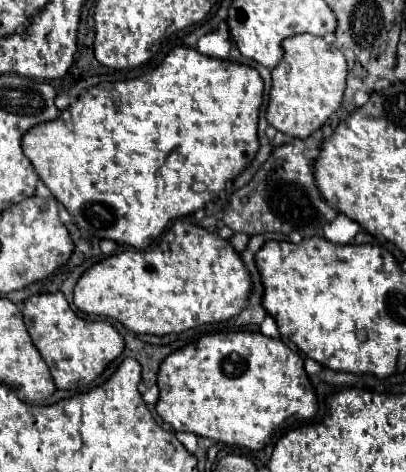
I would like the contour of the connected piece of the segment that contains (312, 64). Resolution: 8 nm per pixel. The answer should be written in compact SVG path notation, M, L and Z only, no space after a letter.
M296 34L284 38L284 56L272 70L270 102L266 106L266 120L278 132L294 138L314 134L338 108L346 88L346 58L328 40L312 34Z

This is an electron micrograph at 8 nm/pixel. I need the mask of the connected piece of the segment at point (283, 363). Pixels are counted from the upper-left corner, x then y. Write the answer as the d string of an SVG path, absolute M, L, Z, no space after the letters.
M216 332L198 338L196 342L166 356L158 370L158 416L170 424L176 432L192 432L216 442L244 446L250 450L262 450L272 432L286 420L310 420L314 418L318 404L304 372L302 356L290 350L282 340L268 338L260 332Z

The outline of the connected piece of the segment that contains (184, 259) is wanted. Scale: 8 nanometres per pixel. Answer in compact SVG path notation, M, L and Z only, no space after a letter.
M176 220L162 234L158 246L142 252L124 250L90 266L74 286L74 304L84 314L114 318L134 334L164 336L172 332L184 332L200 324L224 322L240 314L246 308L250 290L250 274L242 266L240 256L234 252L228 240L222 240L214 232L208 232L190 220Z

